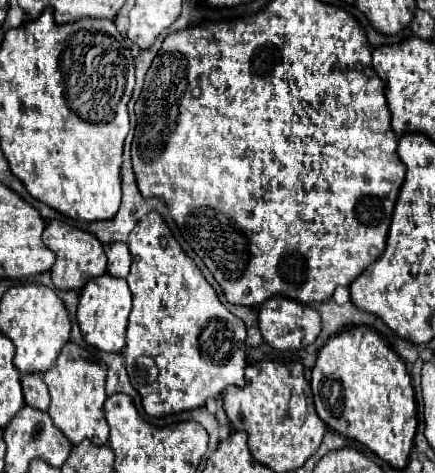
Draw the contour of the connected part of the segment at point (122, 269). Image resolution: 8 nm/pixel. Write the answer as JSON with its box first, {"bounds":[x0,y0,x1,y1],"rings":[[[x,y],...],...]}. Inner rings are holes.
{"bounds":[105,243,131,279],"rings":[[[111,243],[105,245],[105,255],[107,255],[107,273],[125,279],[131,265],[129,247],[125,243]]]}

